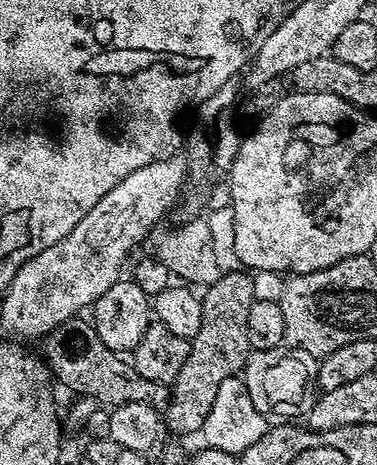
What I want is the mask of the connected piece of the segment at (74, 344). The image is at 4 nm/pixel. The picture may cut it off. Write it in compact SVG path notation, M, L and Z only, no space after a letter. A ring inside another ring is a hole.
M80 315L65 319L65 323L53 327L53 331L49 331L41 339L41 345L43 345L41 356L47 368L51 370L52 378L58 384L60 381L65 388L72 389L75 395L91 396L103 407L114 407L132 401L133 403L151 404L160 411L165 410L167 404L170 403L171 385L153 383L153 379L145 379L141 375L137 375L137 371L126 356L114 353L112 349L105 347L105 343L101 343L101 335L97 335L94 324L88 318L86 321L85 318L86 316Z

